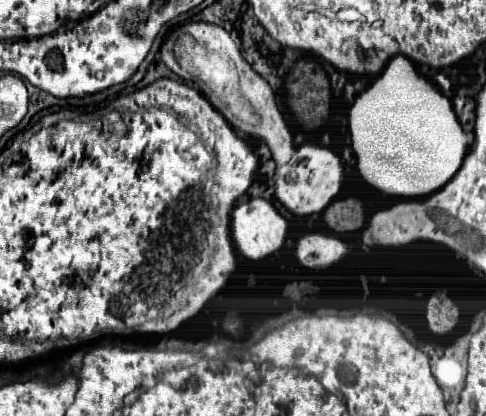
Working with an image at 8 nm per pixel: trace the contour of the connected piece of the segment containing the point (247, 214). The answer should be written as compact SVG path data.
M249 199L241 205L237 205L231 213L231 239L237 247L237 251L251 261L259 261L263 257L275 253L277 249L281 249L285 243L287 229L289 229L287 221L265 199Z

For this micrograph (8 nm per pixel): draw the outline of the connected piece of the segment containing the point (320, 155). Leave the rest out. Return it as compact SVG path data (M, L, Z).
M317 145L299 147L289 163L275 169L275 197L293 215L301 217L311 213L321 213L339 193L341 183L343 183L343 167L339 157L333 151Z

